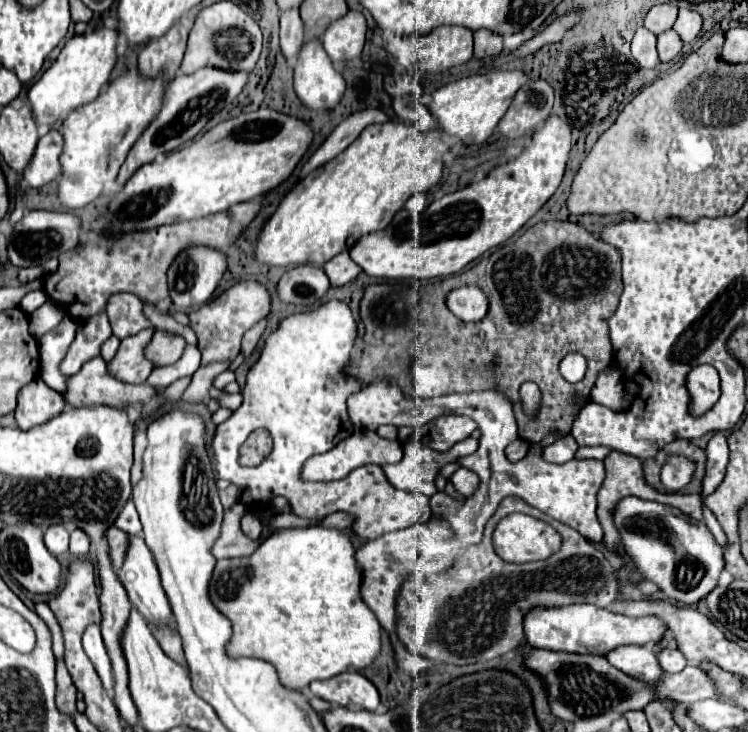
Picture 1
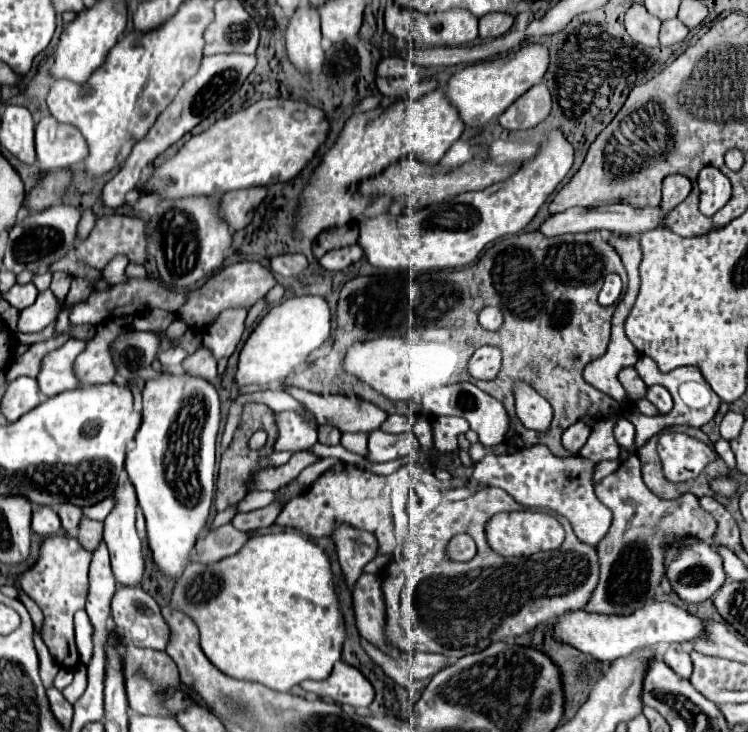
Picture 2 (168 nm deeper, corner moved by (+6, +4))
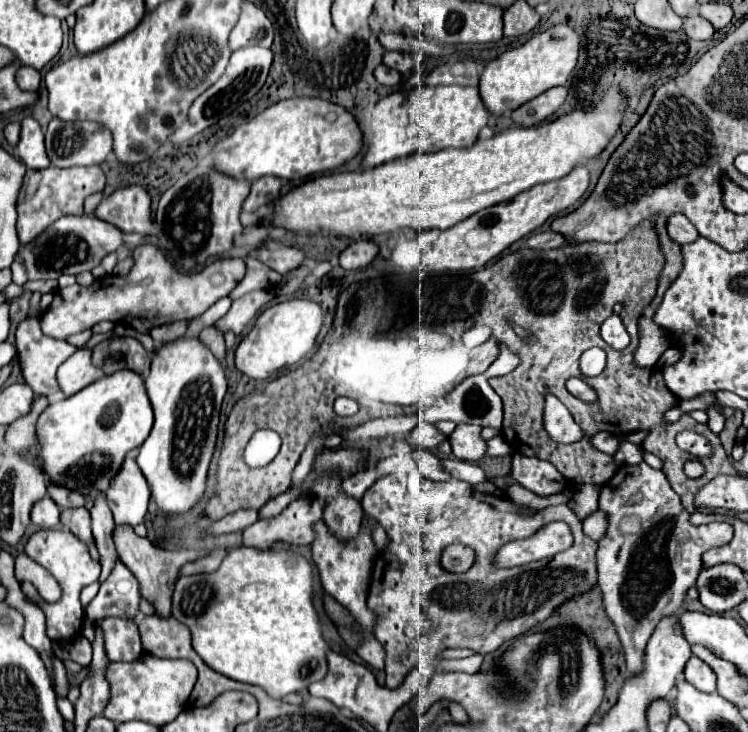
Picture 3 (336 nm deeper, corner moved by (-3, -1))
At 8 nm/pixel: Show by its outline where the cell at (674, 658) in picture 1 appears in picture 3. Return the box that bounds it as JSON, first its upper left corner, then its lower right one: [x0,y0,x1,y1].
[685,657,717,693]

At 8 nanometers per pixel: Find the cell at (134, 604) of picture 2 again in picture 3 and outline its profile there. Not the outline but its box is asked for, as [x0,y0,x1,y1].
[85,561,139,621]

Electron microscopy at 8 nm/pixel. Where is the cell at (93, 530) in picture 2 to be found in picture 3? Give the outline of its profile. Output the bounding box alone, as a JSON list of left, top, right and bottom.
[61,507,99,561]

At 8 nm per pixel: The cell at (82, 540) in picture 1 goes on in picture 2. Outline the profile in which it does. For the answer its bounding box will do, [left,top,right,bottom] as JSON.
[58,504,82,534]

